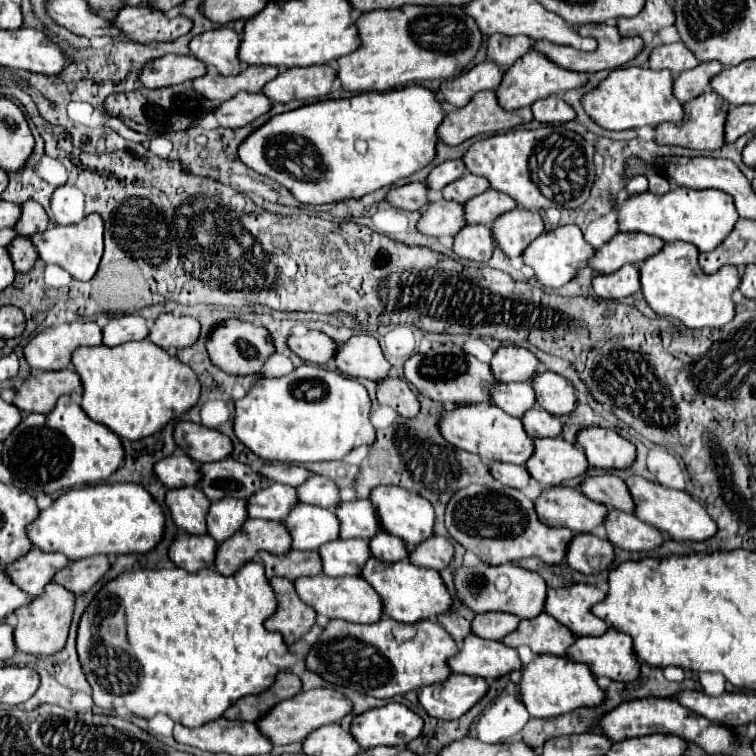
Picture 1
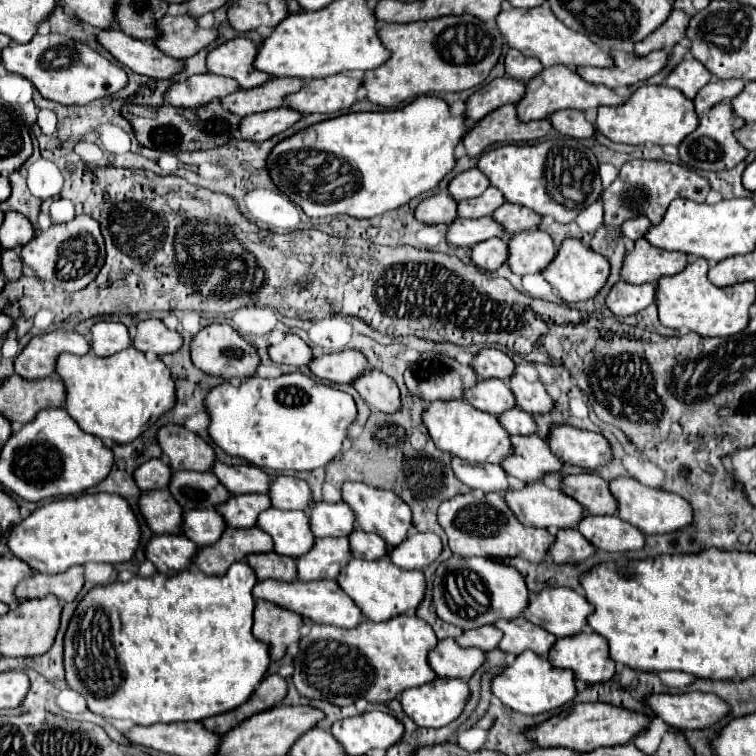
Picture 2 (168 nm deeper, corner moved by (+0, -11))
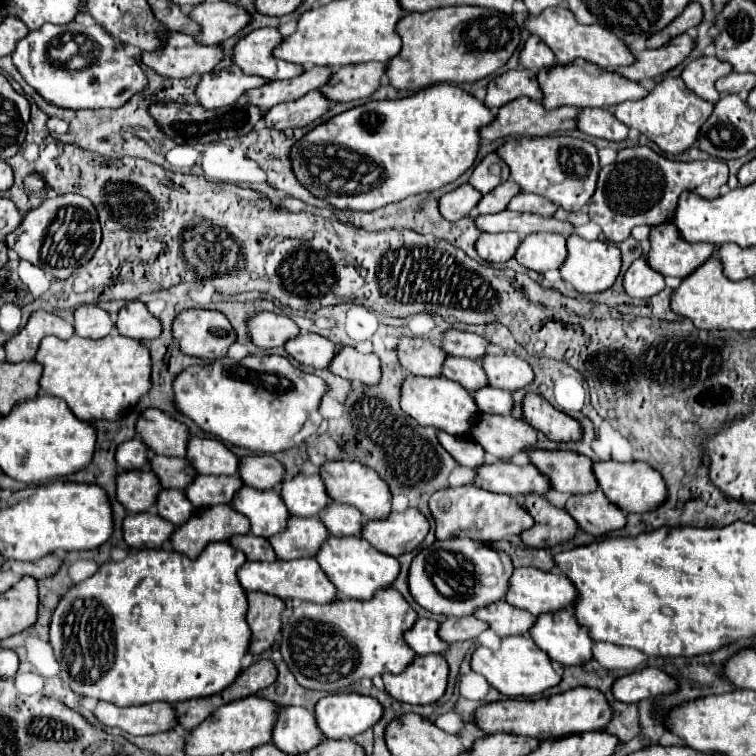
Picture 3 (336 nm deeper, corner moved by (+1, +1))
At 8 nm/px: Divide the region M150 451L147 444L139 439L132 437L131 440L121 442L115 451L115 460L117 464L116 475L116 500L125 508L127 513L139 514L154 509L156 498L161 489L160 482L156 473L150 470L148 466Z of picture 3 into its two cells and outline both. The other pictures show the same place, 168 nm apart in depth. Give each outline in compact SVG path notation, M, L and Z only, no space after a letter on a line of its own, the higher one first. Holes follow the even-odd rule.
M137 436L121 442L115 451L117 471L140 471L149 465L149 455L147 444Z
M149 466L140 471L118 472L115 485L116 500L127 513L134 514L154 509L161 489L156 473Z

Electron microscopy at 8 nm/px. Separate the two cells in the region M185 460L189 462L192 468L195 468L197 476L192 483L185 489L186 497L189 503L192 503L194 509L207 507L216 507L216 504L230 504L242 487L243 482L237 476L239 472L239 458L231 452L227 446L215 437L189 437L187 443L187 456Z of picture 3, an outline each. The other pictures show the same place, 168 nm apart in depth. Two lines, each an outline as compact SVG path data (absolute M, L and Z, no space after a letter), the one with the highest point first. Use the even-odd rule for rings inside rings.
M189 437L185 460L197 474L237 475L239 458L227 446L215 437Z
M197 474L185 489L185 494L196 510L216 507L216 504L229 505L242 485L243 482L237 475Z

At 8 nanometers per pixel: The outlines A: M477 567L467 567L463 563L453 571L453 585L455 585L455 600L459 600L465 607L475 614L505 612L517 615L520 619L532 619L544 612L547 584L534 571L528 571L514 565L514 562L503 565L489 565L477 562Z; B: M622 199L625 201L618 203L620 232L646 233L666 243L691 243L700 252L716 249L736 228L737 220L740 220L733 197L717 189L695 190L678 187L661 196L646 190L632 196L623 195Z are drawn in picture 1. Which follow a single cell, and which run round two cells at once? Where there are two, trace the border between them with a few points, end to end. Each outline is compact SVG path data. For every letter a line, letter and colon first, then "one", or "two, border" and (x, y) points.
A: one
B: one

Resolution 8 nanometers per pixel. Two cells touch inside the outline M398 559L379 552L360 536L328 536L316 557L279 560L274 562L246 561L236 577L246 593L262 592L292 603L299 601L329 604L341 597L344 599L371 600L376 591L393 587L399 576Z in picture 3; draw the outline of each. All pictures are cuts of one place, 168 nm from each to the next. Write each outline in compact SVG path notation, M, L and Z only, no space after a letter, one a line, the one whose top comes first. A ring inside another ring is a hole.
M328 536L321 544L316 561L325 576L336 587L339 597L344 599L371 600L376 591L393 587L396 576L399 576L398 559L379 552L372 544L360 536Z
M315 557L294 560L276 559L274 562L246 561L239 568L236 577L246 593L262 592L276 596L285 602L308 601L316 604L329 604L339 597L336 587L325 576Z

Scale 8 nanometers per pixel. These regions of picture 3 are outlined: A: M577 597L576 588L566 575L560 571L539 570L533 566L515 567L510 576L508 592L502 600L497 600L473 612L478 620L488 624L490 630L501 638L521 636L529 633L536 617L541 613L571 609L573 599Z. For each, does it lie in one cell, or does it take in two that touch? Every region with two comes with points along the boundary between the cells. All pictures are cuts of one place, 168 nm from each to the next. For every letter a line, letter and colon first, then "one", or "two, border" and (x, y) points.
A: two, border (502, 599), (515, 607), (529, 611), (535, 617)

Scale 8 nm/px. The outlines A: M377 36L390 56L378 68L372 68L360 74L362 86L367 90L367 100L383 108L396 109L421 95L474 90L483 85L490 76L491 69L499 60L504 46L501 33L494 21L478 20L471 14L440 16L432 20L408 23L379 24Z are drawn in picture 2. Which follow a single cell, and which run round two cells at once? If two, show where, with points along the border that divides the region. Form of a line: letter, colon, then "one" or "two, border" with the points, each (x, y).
A: one

